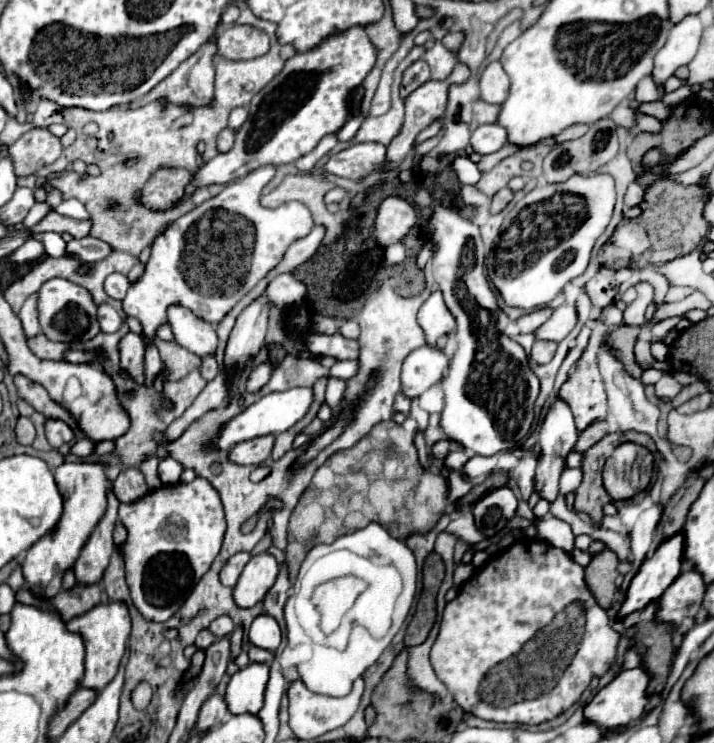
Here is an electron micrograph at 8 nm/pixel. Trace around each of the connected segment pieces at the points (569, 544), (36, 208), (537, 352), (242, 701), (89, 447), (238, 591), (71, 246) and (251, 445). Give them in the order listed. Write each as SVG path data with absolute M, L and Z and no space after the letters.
M545 516L537 524L537 538L545 540L547 544L561 548L565 552L575 550L575 534L571 532L571 526L563 520L557 520L553 516Z
M46 201L36 202L24 219L23 225L27 228L32 227L45 216L45 213L48 214L49 212L49 205Z
M537 340L531 348L531 362L535 364L547 364L551 362L551 358L555 356L555 342L547 342L547 340Z
M251 662L247 668L241 668L231 676L225 702L231 714L257 714L263 706L263 692L269 678L269 666Z
M87 437L78 440L72 447L71 453L83 459L93 454L94 443Z
M271 554L251 556L249 564L245 566L243 574L239 576L233 588L235 604L239 608L251 608L257 602L261 602L267 590L273 586L277 574L279 574L279 564Z
M85 236L85 238L79 238L79 240L67 242L65 252L67 252L67 258L73 258L73 260L101 262L103 258L109 256L109 246L105 242L101 242L99 238Z
M263 436L263 438L239 442L239 446L233 446L227 452L227 458L231 458L231 462L235 462L235 464L259 466L259 464L267 462L271 448L273 448L273 440L275 440L275 436Z

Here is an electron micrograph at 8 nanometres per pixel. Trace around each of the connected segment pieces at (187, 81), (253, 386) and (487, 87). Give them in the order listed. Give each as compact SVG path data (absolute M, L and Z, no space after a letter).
M209 42L209 44L201 46L191 58L187 58L171 76L167 76L163 82L159 82L145 98L135 100L129 106L137 108L151 100L159 100L163 96L169 98L169 102L177 104L177 106L211 106L213 86L215 86L215 44Z
M261 362L261 364L253 366L251 372L249 372L249 376L247 376L245 388L249 392L257 392L261 386L265 386L265 382L269 380L269 374L271 374L271 364L269 362Z
M491 62L479 78L481 98L489 104L503 104L509 92L509 78L499 62Z

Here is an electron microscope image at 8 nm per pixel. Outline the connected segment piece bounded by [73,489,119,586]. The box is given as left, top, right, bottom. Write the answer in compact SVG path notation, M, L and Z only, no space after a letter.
M112 489L107 494L109 504L107 504L107 512L101 518L101 522L97 524L97 528L93 530L91 538L87 540L85 548L81 550L81 556L77 558L77 562L73 564L73 572L79 582L87 582L89 584L99 584L105 568L109 566L109 558L115 550L113 544L113 528L117 524L117 510L119 510L119 500L113 494Z

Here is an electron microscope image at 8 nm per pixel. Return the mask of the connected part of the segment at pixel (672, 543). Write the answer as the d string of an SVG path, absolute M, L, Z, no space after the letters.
M683 532L661 542L661 546L649 556L637 576L631 580L627 598L619 610L619 618L645 608L647 604L659 600L669 584L681 574L683 566Z

